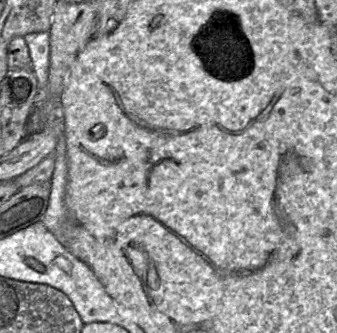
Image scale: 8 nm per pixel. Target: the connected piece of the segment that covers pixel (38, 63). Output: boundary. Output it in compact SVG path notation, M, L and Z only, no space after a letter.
M35 32L24 36L32 60L32 69L37 77L40 91L45 91L49 76L50 35Z

